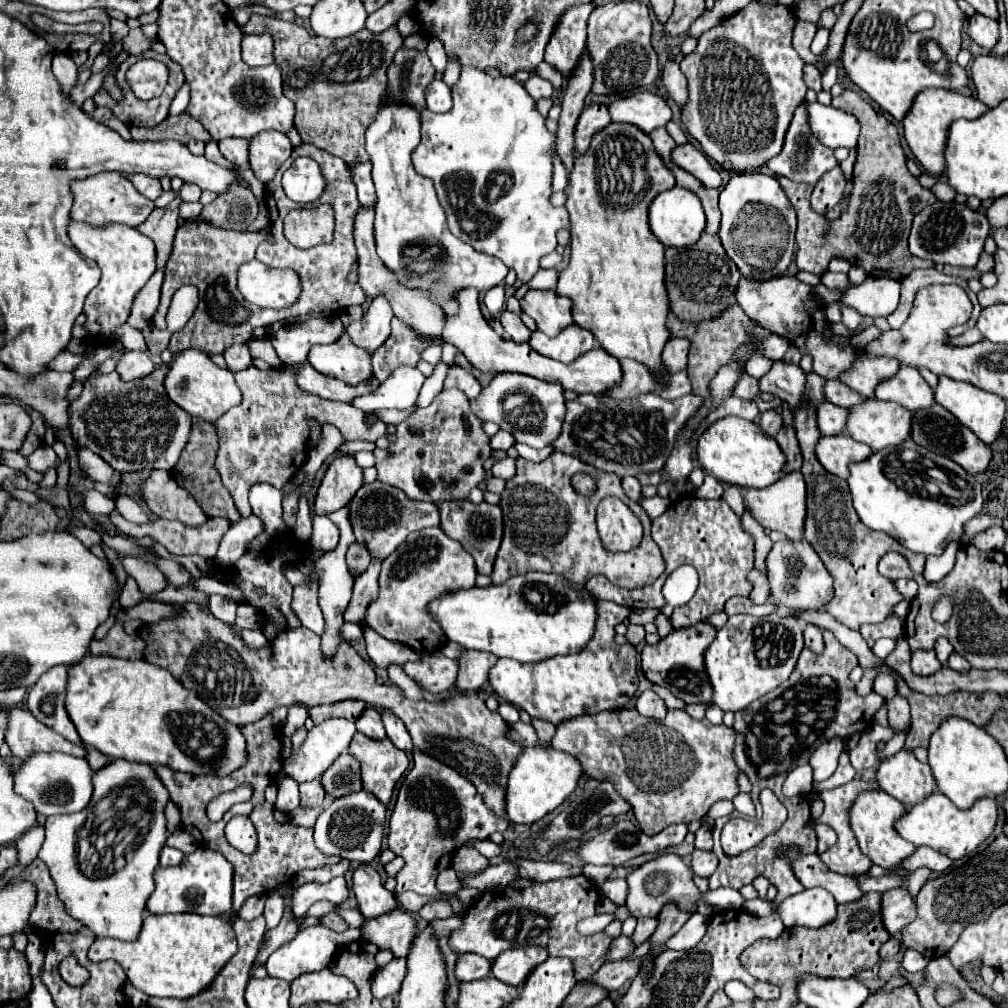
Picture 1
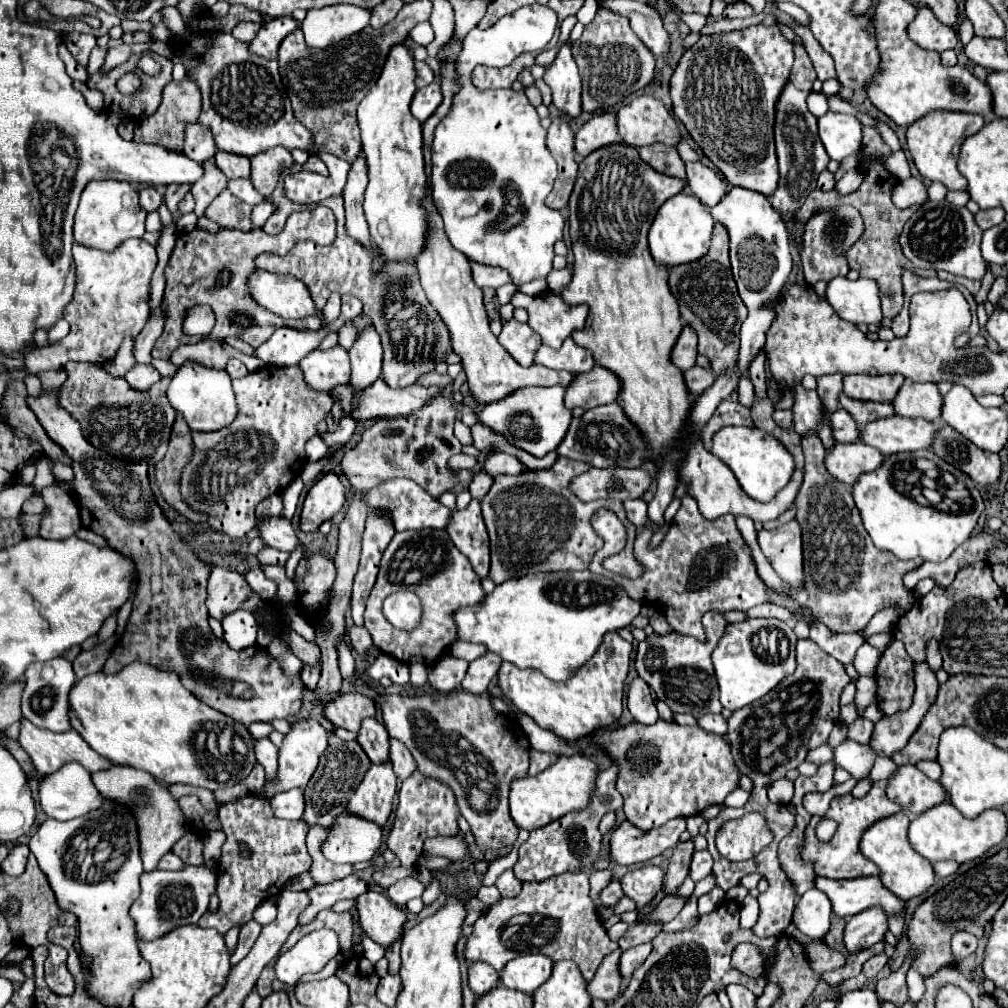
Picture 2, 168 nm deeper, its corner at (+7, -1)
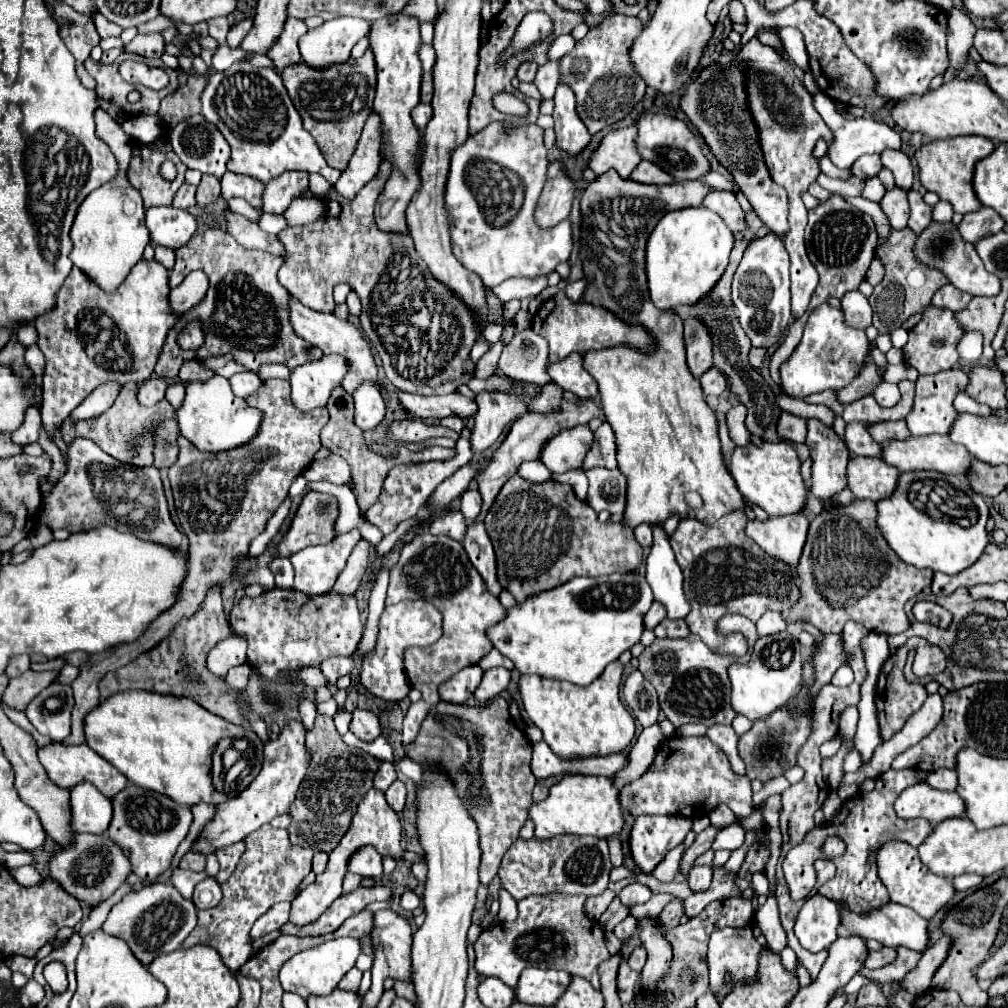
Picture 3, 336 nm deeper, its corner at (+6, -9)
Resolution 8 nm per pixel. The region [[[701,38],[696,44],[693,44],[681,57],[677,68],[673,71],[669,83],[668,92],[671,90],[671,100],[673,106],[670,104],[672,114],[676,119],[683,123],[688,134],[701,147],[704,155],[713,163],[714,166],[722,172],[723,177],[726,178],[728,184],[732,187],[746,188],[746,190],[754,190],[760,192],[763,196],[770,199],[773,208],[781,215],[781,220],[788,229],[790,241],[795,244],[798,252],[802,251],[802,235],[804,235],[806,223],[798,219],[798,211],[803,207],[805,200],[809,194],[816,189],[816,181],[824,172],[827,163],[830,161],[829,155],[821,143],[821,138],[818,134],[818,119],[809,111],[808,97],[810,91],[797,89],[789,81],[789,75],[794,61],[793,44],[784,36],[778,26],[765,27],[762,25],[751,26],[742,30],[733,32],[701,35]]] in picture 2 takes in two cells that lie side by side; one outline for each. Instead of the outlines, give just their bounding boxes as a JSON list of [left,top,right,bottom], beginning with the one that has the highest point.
[[668,25,794,199],[770,81,829,252]]

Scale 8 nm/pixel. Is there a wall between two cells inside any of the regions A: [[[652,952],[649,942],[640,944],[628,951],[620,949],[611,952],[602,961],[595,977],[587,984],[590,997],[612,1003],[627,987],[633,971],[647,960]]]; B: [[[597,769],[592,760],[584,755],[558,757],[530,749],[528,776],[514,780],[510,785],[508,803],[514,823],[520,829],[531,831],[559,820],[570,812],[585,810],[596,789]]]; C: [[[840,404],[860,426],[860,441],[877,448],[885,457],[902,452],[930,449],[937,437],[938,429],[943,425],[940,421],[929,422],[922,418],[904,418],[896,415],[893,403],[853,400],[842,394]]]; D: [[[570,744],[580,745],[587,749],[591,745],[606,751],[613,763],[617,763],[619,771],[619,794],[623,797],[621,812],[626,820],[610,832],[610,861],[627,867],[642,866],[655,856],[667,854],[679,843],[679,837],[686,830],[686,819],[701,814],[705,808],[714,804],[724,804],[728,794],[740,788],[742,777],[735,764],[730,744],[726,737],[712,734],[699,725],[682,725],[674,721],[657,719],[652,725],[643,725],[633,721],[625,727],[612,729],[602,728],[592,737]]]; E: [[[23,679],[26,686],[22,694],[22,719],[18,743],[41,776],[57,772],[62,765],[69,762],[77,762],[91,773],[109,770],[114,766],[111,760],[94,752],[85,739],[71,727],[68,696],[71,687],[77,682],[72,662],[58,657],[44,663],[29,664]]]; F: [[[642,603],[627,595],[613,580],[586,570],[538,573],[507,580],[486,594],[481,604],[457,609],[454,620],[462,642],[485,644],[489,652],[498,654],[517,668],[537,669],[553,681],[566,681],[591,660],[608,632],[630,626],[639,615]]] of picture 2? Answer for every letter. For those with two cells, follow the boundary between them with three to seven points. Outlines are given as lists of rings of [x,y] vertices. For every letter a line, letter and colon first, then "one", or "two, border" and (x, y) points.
A: two, border (622, 951), (618, 970), (623, 987)
B: two, border (558, 757), (536, 775), (528, 775)
C: two, border (895, 415), (869, 421), (860, 429)
D: two, border (686, 818), (675, 816), (650, 830), (641, 830), (634, 823), (626, 819)
E: two, border (22, 718), (25, 717), (39, 727), (57, 732), (71, 729)
F: one

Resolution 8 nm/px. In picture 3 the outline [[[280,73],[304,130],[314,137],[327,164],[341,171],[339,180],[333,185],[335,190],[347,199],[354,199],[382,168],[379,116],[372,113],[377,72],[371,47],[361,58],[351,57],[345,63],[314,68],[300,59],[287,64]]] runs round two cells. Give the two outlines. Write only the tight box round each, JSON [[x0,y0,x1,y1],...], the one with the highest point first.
[[280,47,377,170],[333,113,381,199]]

